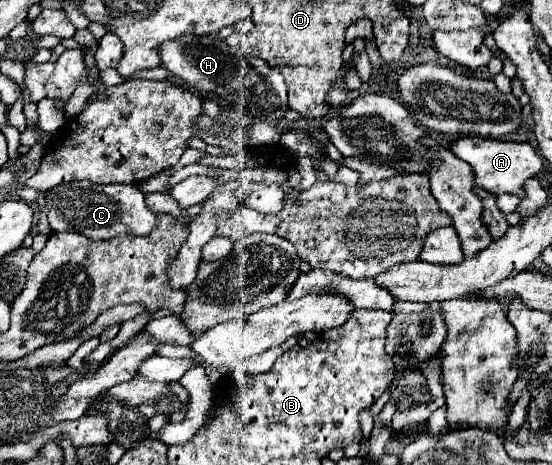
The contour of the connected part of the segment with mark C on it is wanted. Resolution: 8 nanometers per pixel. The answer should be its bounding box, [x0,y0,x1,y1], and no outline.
[41,181,155,239]

